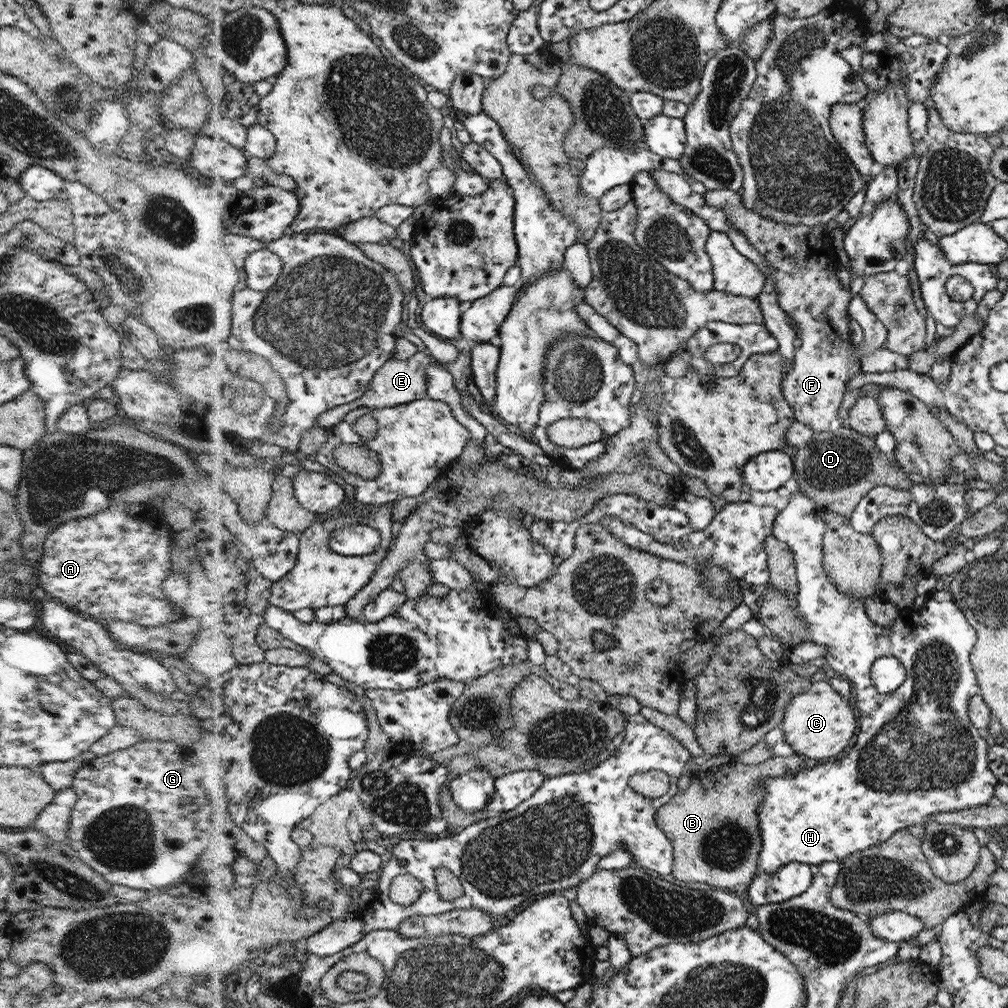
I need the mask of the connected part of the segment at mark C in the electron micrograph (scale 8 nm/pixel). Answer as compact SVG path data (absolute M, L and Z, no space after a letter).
M818 676L813 677L811 687L804 694L789 701L782 726L786 742L793 746L796 754L817 761L836 756L848 746L856 732L856 716L848 699L833 689L828 680Z

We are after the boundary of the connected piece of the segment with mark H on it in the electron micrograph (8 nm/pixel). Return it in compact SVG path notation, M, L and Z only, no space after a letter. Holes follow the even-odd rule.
M798 491L796 494L791 496L790 502L784 508L782 511L780 511L775 518L775 522L773 524L773 529L771 534L774 535L774 538L776 540L782 541L784 544L788 545L788 548L790 551L792 551L794 560L795 560L795 573L797 574L797 582L798 582L798 590L796 592L796 596L793 597L793 602L795 604L795 607L799 610L800 614L802 616L805 616L805 619L807 620L807 623L809 624L809 627L811 628L811 634L809 634L809 638L807 638L806 641L812 641L821 645L824 645L827 648L827 653L825 654L824 657L828 664L832 667L832 670L834 672L838 672L842 678L846 679L848 682L854 683L854 688L856 689L857 692L857 699L858 703L856 706L858 706L858 710L860 711L860 732L857 732L858 738L857 741L855 742L854 746L848 752L848 755L834 761L827 761L826 763L822 764L815 764L810 767L805 767L802 772L798 772L796 776L794 777L776 777L776 778L768 778L766 782L764 782L764 802L762 802L762 806L758 807L758 819L760 819L760 826L759 826L759 831L760 835L762 836L763 839L763 850L759 854L759 868L760 870L758 873L773 873L778 870L778 868L783 867L785 864L788 864L789 862L796 861L796 862L801 862L801 863L806 863L809 864L810 866L813 866L815 869L819 864L822 863L827 863L827 862L837 862L841 863L845 859L847 859L848 856L851 856L852 854L859 852L859 851L864 851L867 850L868 848L875 847L876 844L879 843L884 843L886 840L891 839L891 837L894 835L896 831L906 829L907 827L913 827L917 824L928 824L928 819L934 815L934 813L940 813L940 812L955 812L958 810L964 810L966 808L978 808L978 806L988 806L992 804L990 801L990 798L993 798L995 800L995 797L992 797L992 794L994 794L994 786L996 786L996 776L994 773L991 772L991 768L988 768L988 744L986 744L986 738L982 738L982 735L980 734L980 730L976 728L972 723L971 720L969 719L968 716L968 707L969 707L969 702L970 699L973 696L976 696L980 692L980 687L978 686L978 681L972 666L972 663L970 662L970 653L971 650L973 649L973 646L975 645L975 642L977 641L977 632L976 629L967 621L967 617L964 616L964 613L962 609L959 607L959 605L956 604L956 601L953 599L953 596L951 594L951 591L934 591L930 596L927 597L927 601L925 602L925 605L922 605L919 609L910 607L910 608L904 608L904 609L899 609L899 613L897 614L897 617L895 618L895 621L887 628L885 629L884 627L881 627L880 624L875 623L871 617L868 616L868 613L866 612L865 605L862 604L858 599L855 599L854 597L851 597L848 593L845 593L844 591L840 591L840 588L838 588L830 578L828 578L828 574L825 571L825 568L823 567L822 561L823 561L823 536L824 533L828 530L827 528L827 523L826 523L826 517L825 513L820 510L818 505L813 501L808 495L805 495L802 491ZM883 656L893 656L896 657L900 662L904 665L904 668L906 669L906 678L904 679L904 682L894 692L891 692L890 694L880 694L877 691L877 688L875 687L875 684L873 683L872 677L871 677L871 668L872 665L874 664L874 661L877 658L883 657Z

